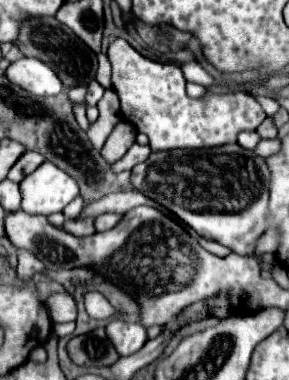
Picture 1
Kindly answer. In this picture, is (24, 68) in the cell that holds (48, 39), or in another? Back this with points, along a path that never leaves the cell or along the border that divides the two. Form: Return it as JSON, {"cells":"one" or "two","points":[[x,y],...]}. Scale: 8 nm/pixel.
{"cells":"two","points":[[25,57],[37,58],[49,64],[50,68],[56,72],[58,78],[62,81],[63,89]]}

